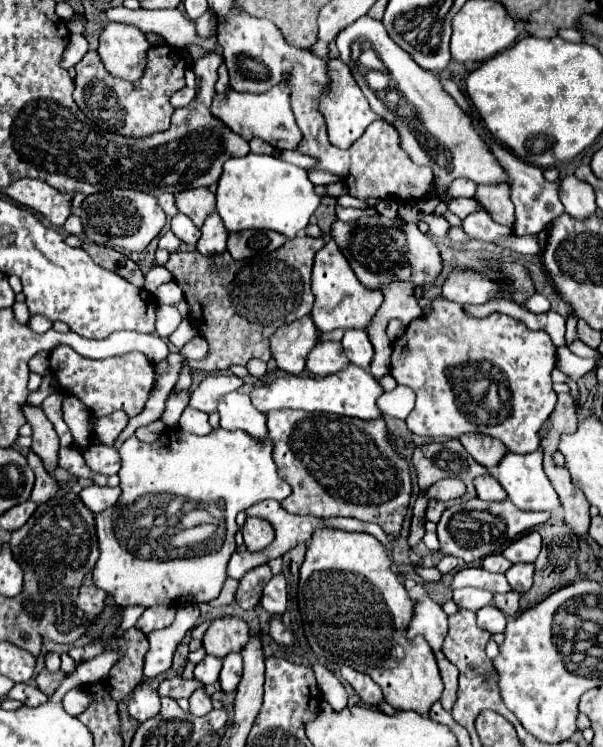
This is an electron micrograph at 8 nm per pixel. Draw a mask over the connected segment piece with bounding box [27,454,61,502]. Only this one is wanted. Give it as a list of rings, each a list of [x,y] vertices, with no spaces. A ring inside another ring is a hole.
[[[29,454],[27,462],[29,462],[31,470],[35,472],[35,486],[33,486],[33,492],[31,492],[31,500],[33,502],[45,502],[45,500],[53,498],[61,490],[59,482],[53,478],[53,474],[49,476],[49,472],[45,470],[45,466],[43,466],[39,456]]]

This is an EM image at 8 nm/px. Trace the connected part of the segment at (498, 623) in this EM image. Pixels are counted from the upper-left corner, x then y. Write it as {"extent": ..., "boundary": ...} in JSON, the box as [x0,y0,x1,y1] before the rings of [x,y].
{"extent":[477,606,505,634],"boundary":[[[485,606],[485,608],[477,610],[477,626],[491,634],[505,632],[505,616],[495,606]]]}

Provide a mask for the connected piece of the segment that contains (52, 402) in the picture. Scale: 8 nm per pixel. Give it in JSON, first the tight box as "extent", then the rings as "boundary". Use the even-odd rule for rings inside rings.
{"extent":[41,394,75,446],"boundary":[[[51,394],[51,398],[45,398],[43,404],[41,404],[45,416],[51,420],[55,432],[59,434],[61,438],[61,446],[75,446],[75,440],[73,440],[73,434],[69,430],[69,426],[65,424],[63,420],[63,414],[61,414],[61,396],[59,394]]]}

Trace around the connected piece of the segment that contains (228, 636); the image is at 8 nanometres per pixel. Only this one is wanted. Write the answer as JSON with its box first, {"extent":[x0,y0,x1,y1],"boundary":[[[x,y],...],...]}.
{"extent":[203,618,249,658],"boundary":[[[217,618],[209,626],[203,638],[203,648],[207,654],[213,654],[217,658],[225,658],[229,652],[241,652],[241,648],[249,642],[249,626],[237,618]]]}

